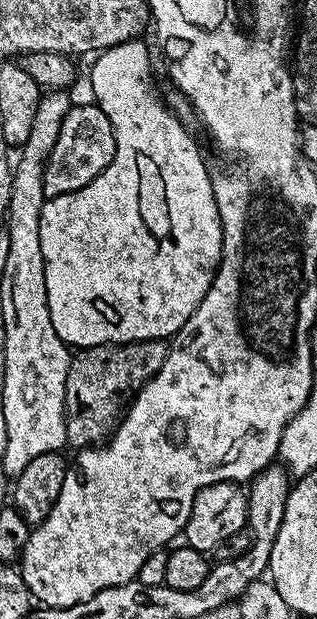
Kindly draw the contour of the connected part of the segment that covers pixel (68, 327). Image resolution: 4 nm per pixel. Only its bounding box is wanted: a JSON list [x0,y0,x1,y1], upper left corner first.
[40,38,222,349]

